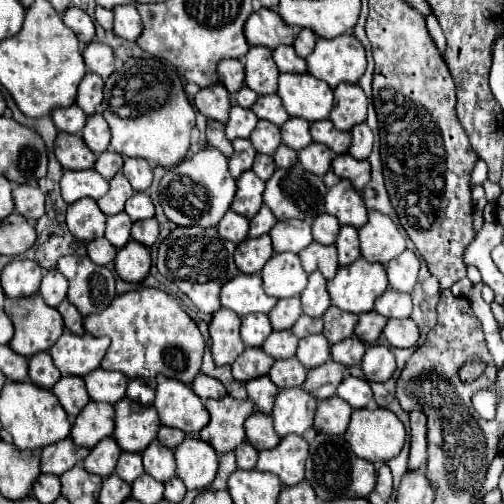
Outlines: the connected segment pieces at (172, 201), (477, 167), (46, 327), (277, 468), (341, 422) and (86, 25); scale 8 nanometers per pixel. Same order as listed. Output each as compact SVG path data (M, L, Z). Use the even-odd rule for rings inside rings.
M204 148L192 158L186 158L184 162L170 168L162 178L158 192L160 204L174 224L208 228L216 226L226 210L230 210L236 194L236 180L228 172L228 158L214 148Z
M478 160L478 164L474 164L474 170L472 170L472 182L482 184L486 178L488 178L488 166L484 160Z
M40 294L28 298L6 298L6 314L14 324L14 338L10 348L20 356L34 356L48 350L64 332L64 320L60 312L48 306Z
M284 436L278 446L262 450L256 470L272 472L282 484L294 486L304 480L304 462L308 458L308 442L302 436Z
M330 396L320 400L314 414L314 430L322 434L344 434L350 422L352 406L340 396Z
M70 6L70 8L62 14L62 20L64 20L64 24L66 24L68 28L74 30L74 34L76 34L76 38L80 40L82 46L94 40L94 22L92 22L92 18L90 18L84 10L80 10L80 8L76 8L76 6Z

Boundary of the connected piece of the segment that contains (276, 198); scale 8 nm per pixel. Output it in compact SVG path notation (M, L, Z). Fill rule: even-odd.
M300 164L292 166L292 168L276 168L274 176L266 182L266 190L264 190L264 204L274 212L274 216L278 220L306 220L312 222L318 214L324 212L322 208L322 200L326 194L326 186L324 186L324 178L306 172Z

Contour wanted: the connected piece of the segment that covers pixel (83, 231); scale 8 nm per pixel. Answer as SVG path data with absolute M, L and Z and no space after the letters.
M80 198L72 202L66 212L66 224L70 234L82 242L102 238L104 220L106 220L106 214L98 208L96 200L90 200L90 198Z

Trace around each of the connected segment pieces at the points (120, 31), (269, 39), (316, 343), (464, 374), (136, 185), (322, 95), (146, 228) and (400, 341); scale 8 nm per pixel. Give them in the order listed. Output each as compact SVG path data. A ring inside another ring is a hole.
M134 4L114 8L114 34L124 40L136 40L142 32L142 20Z
M260 8L250 16L246 22L246 40L248 44L256 46L266 46L266 48L276 48L280 44L294 44L300 28L288 26L276 10L270 8Z
M314 334L314 336L306 336L298 342L298 352L296 358L306 366L306 368L314 368L324 364L326 360L330 360L330 344L322 334Z
M470 362L470 364L466 364L466 366L460 370L460 378L466 380L466 382L470 382L470 380L474 380L474 378L478 376L478 372L482 372L482 364Z
M128 158L122 168L124 176L130 180L132 188L136 192L146 192L152 184L152 168L146 160L142 158Z
M280 74L278 96L290 116L300 116L308 122L328 118L334 104L330 86L310 74Z
M156 218L134 222L132 238L146 244L146 246L152 246L156 242L156 238L158 238L158 222L156 222Z
M412 318L404 320L388 320L388 324L382 330L386 342L396 348L410 348L418 342L418 326Z

